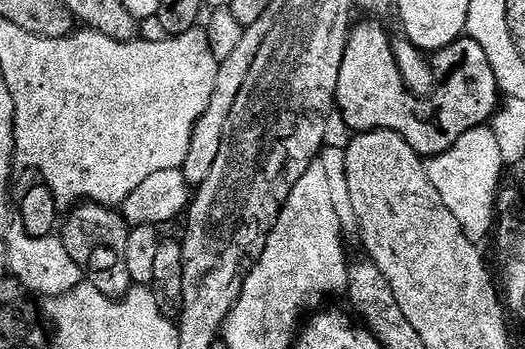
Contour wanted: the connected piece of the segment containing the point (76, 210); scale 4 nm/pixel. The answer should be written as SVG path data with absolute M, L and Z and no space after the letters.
M82 202L68 209L66 216L69 217L60 221L59 235L63 246L67 246L67 254L71 254L75 266L79 266L82 277L108 300L119 300L126 296L134 283L127 271L130 225L125 223L125 217L117 208L104 208L92 202Z

